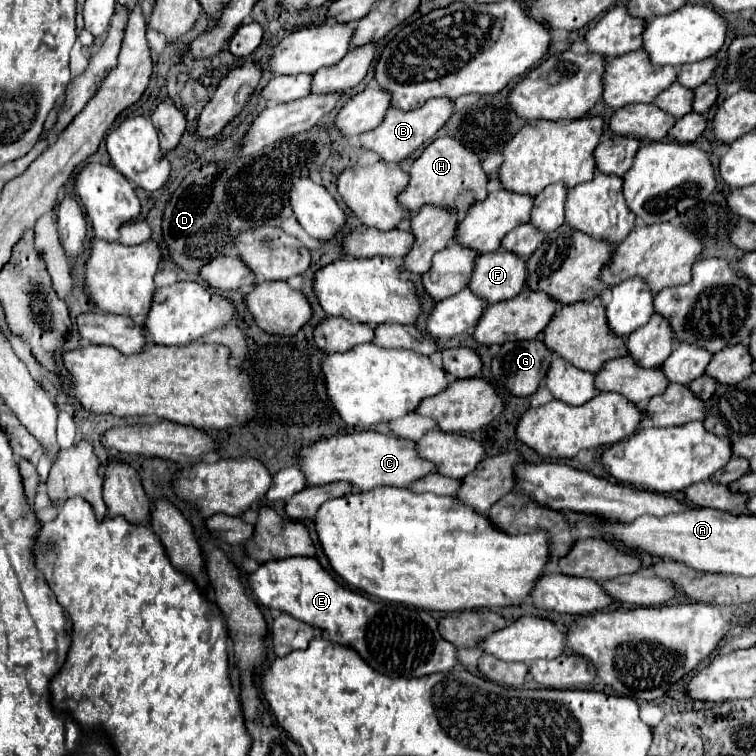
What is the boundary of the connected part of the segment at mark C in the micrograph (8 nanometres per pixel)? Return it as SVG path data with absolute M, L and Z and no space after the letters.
M362 431L354 435L336 435L314 445L308 445L300 453L300 463L304 475L310 485L332 483L332 481L348 481L356 491L368 491L380 485L396 485L408 487L416 479L422 479L430 473L436 473L436 465L432 469L430 461L424 461L418 455L416 441L400 439L376 431Z

